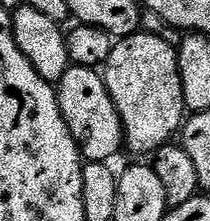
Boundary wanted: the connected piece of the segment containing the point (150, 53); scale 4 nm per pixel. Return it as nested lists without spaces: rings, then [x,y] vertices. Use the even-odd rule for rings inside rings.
[[[136,33],[116,42],[109,61],[102,68],[103,82],[123,122],[126,150],[147,157],[168,146],[185,122],[182,81],[178,73],[176,48],[161,37]]]

